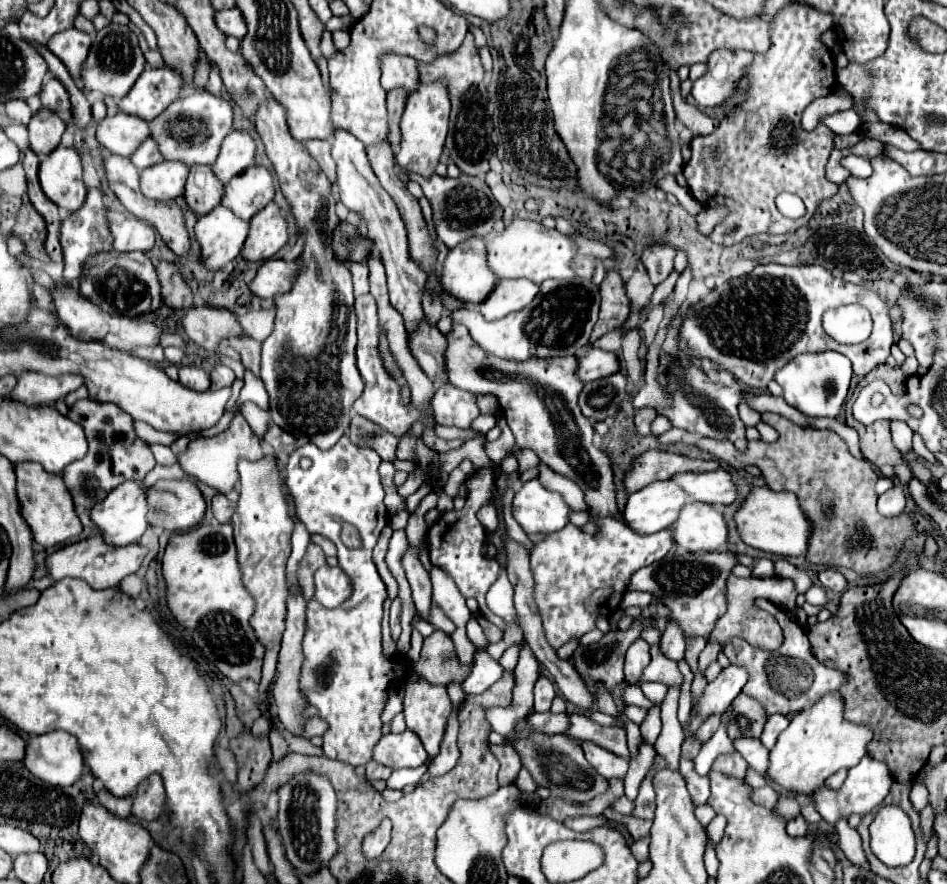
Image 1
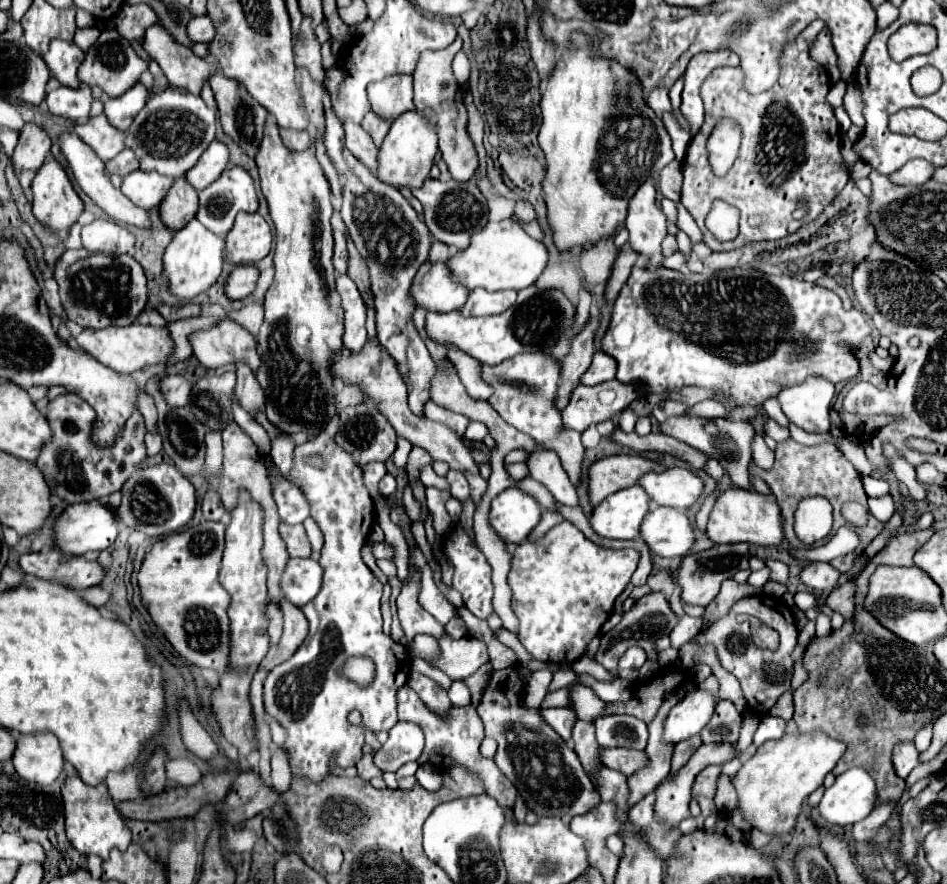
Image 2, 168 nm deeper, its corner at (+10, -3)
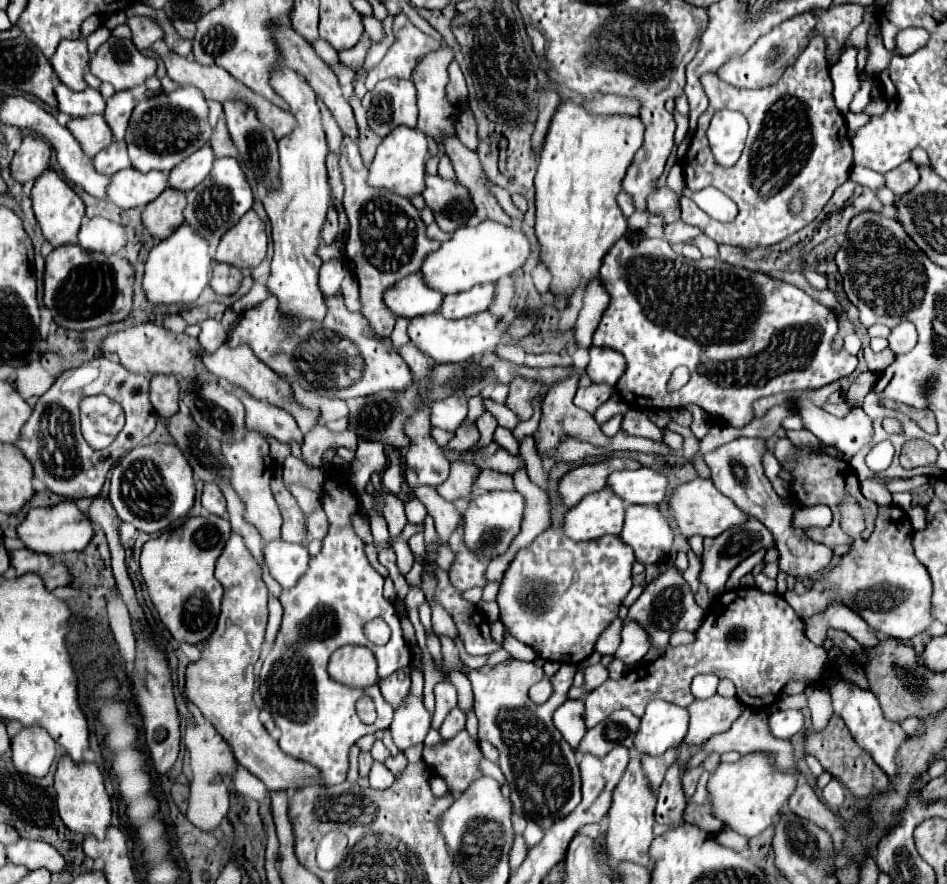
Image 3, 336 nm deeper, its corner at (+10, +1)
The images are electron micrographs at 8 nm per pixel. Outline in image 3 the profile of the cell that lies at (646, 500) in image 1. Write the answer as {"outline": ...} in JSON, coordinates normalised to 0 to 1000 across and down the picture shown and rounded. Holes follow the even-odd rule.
{"outline":[[[645,553],[624,558],[599,578],[597,605],[607,612],[633,610],[641,603],[654,605],[660,592],[660,567]]]}

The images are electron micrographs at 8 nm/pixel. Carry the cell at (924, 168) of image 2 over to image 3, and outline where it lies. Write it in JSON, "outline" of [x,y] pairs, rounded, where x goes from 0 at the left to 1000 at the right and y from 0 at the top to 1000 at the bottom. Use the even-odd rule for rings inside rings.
{"outline":[[[956,182],[949,189],[945,189],[943,193],[935,196],[935,209],[945,218],[958,218],[960,214],[964,214],[970,205],[970,189],[964,182]]]}

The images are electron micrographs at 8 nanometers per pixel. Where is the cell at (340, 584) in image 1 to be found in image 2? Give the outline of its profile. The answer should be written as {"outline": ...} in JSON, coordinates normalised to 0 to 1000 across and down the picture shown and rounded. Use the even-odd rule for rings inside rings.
{"outline":[[[307,630],[297,650],[297,671],[303,680],[318,687],[337,671],[339,653],[341,644],[328,630]]]}

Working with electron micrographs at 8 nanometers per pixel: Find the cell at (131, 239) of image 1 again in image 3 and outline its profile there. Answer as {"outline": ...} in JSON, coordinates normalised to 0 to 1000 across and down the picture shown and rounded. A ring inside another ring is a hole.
{"outline":[[[109,245],[92,248],[83,259],[83,277],[90,284],[105,284],[111,288],[126,286],[134,277],[130,255]]]}

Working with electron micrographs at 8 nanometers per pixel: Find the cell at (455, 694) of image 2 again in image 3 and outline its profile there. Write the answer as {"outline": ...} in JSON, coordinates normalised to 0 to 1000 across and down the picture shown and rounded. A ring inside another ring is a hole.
{"outline":[[[468,770],[459,775],[459,791],[461,791],[461,802],[459,802],[459,811],[455,820],[464,825],[466,816],[470,813],[470,807],[483,798],[485,786],[483,786],[483,779],[474,770]]]}

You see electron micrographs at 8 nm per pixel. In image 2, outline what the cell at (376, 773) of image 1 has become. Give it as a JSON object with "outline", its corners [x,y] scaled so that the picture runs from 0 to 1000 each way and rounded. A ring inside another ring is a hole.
{"outline":[[[385,852],[385,854],[379,859],[379,863],[377,863],[377,872],[379,872],[379,879],[385,881],[385,883],[404,877],[404,872],[394,863],[394,854],[392,854],[392,852]]]}

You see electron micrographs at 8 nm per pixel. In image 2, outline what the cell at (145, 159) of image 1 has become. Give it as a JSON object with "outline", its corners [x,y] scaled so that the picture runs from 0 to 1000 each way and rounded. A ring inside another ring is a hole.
{"outline":[[[130,169],[124,178],[119,178],[117,182],[111,184],[111,191],[117,196],[117,198],[136,198],[138,193],[145,193],[147,191],[147,182],[143,178],[143,173],[138,169]]]}

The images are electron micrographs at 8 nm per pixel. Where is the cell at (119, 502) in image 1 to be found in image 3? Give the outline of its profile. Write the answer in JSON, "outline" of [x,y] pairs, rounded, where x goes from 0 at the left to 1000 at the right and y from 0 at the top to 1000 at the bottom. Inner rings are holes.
{"outline":[[[64,567],[56,574],[43,574],[43,576],[33,576],[26,589],[18,598],[20,610],[29,621],[35,621],[39,626],[48,628],[67,628],[75,623],[88,623],[94,612],[100,607],[100,596],[98,589],[81,574],[77,567]]]}

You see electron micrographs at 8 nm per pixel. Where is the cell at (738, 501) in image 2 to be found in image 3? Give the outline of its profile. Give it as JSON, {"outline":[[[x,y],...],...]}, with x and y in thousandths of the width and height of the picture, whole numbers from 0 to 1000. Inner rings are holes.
{"outline":[[[732,542],[730,546],[719,549],[713,553],[709,567],[706,567],[713,589],[723,607],[742,605],[742,607],[759,607],[763,601],[772,598],[774,594],[785,594],[789,589],[789,580],[782,578],[768,560],[757,555],[751,542]]]}

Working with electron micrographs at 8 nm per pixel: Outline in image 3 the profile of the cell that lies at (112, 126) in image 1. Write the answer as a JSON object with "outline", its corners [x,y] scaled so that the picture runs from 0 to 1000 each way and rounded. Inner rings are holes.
{"outline":[[[94,130],[94,132],[86,132],[86,135],[75,135],[71,139],[71,146],[77,150],[77,155],[86,162],[90,175],[96,180],[107,169],[111,169],[119,162],[119,150],[117,150],[109,130]]]}

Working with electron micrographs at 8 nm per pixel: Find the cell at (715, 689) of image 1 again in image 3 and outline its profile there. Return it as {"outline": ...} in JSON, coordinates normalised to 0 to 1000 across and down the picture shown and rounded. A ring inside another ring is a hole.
{"outline":[[[687,793],[673,829],[671,847],[675,852],[698,854],[709,845],[717,845],[728,825],[728,804],[713,795]]]}

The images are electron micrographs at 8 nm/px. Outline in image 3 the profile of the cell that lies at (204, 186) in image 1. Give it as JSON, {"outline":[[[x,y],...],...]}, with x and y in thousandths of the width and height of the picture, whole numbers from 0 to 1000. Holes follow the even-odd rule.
{"outline":[[[174,214],[166,227],[159,227],[151,236],[151,255],[162,264],[164,270],[174,270],[178,268],[193,250],[193,236],[197,232],[197,223],[189,214]]]}

